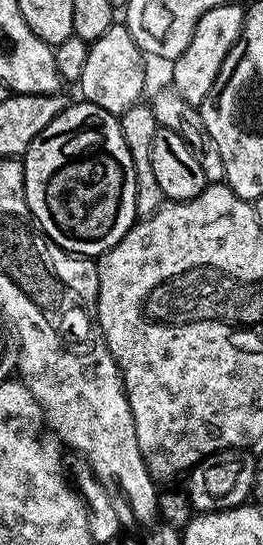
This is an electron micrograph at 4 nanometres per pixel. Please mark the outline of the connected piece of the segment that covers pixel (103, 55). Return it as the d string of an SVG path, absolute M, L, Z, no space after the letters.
M113 25L101 33L94 43L90 44L85 57L85 69L81 69L78 90L83 90L82 98L93 105L101 105L109 113L121 116L134 103L144 98L143 86L147 83L145 56L137 41L125 25Z

